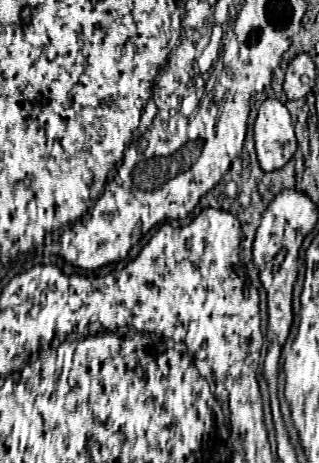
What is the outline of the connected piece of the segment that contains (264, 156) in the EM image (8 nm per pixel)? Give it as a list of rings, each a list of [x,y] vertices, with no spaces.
[[[266,98],[258,108],[254,122],[254,142],[260,168],[274,172],[282,168],[296,152],[294,124],[288,108],[278,98]]]

